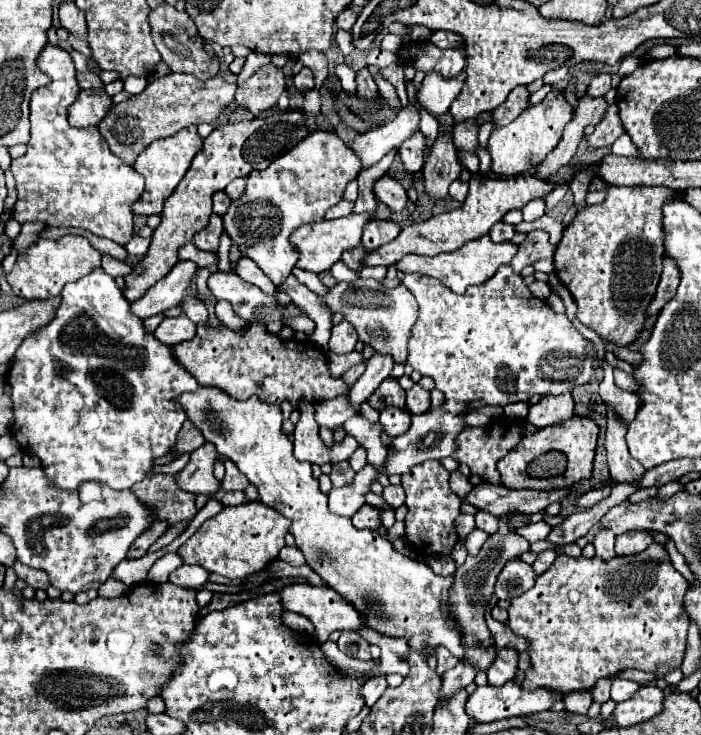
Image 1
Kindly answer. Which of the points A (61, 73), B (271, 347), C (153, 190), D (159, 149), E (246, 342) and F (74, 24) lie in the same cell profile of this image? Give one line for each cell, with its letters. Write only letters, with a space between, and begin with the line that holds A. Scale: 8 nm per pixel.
A
B E
C D
F

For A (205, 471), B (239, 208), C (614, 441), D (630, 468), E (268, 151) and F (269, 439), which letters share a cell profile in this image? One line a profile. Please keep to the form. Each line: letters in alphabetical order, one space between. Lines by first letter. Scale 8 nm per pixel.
A
B
C D
E
F

